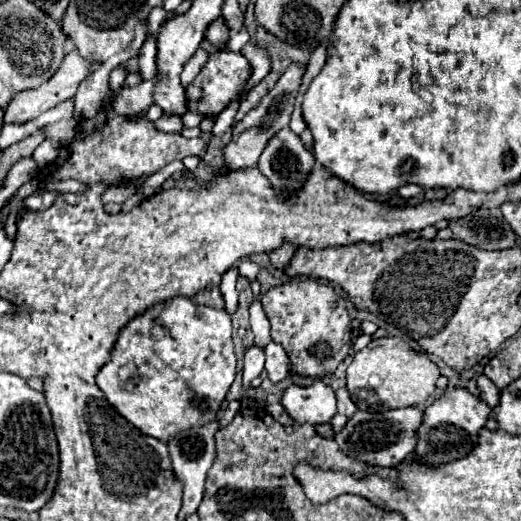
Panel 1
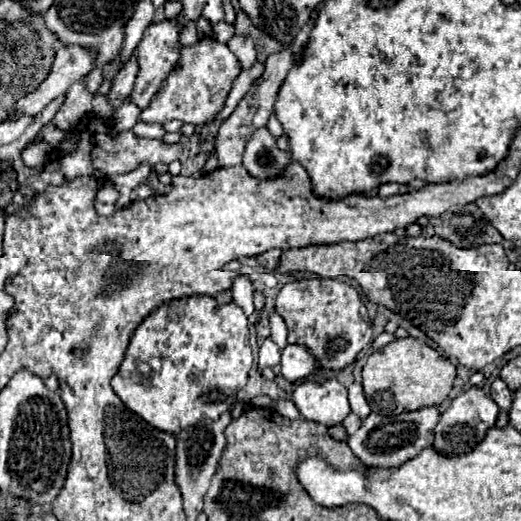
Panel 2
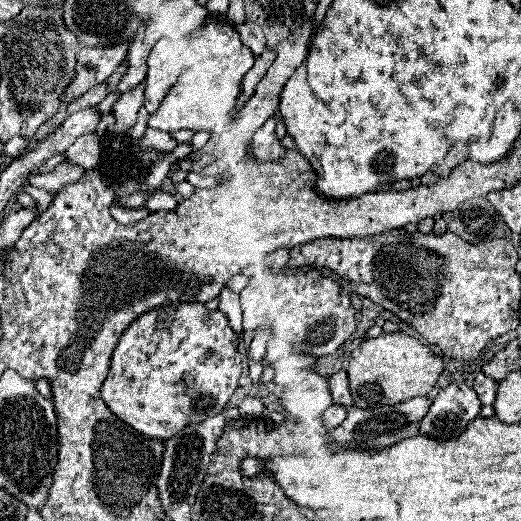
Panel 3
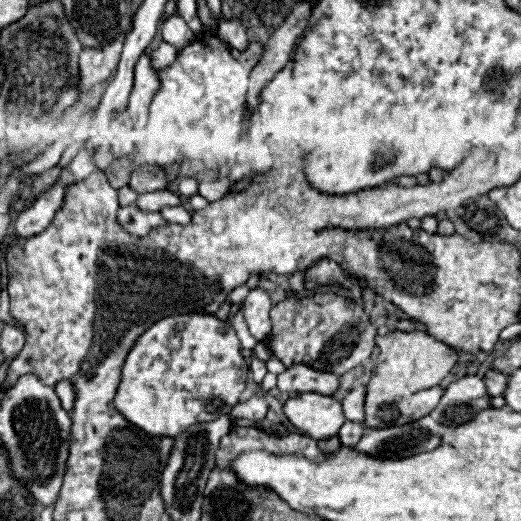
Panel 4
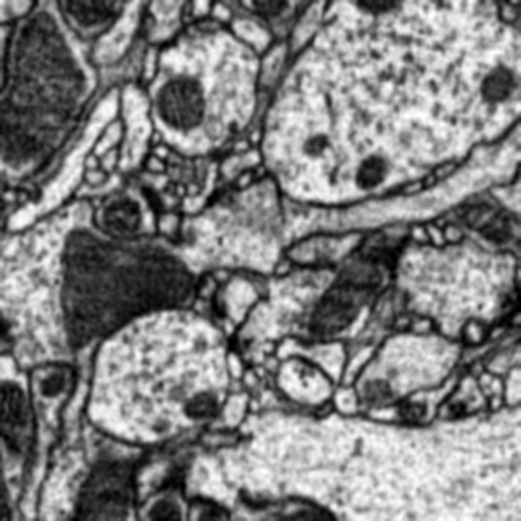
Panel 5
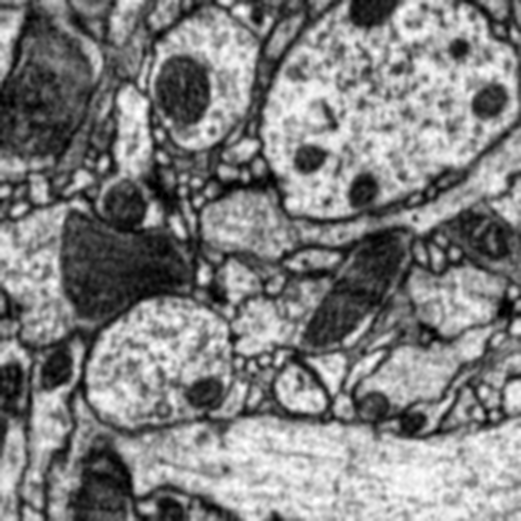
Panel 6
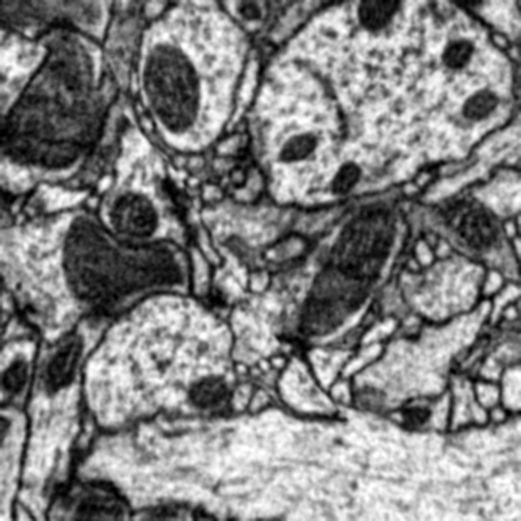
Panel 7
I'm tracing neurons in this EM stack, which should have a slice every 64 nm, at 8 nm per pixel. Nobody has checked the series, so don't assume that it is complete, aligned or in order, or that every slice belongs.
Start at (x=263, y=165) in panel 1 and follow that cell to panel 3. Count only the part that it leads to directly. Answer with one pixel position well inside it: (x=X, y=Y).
(x=267, y=147)

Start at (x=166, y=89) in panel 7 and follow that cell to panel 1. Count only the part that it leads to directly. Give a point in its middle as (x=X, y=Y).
(x=224, y=76)

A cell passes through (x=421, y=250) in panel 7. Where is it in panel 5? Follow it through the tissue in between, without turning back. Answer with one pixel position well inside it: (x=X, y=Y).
(x=435, y=233)

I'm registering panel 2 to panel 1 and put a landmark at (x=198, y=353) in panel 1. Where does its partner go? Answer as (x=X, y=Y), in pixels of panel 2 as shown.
(x=212, y=347)

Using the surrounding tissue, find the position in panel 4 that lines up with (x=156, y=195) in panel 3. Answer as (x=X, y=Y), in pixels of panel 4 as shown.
(x=165, y=203)

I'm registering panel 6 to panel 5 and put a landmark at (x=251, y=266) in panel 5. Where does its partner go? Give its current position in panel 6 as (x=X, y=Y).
(x=254, y=254)

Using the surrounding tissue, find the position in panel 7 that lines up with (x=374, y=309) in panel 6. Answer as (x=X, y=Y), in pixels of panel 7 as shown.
(x=358, y=305)

